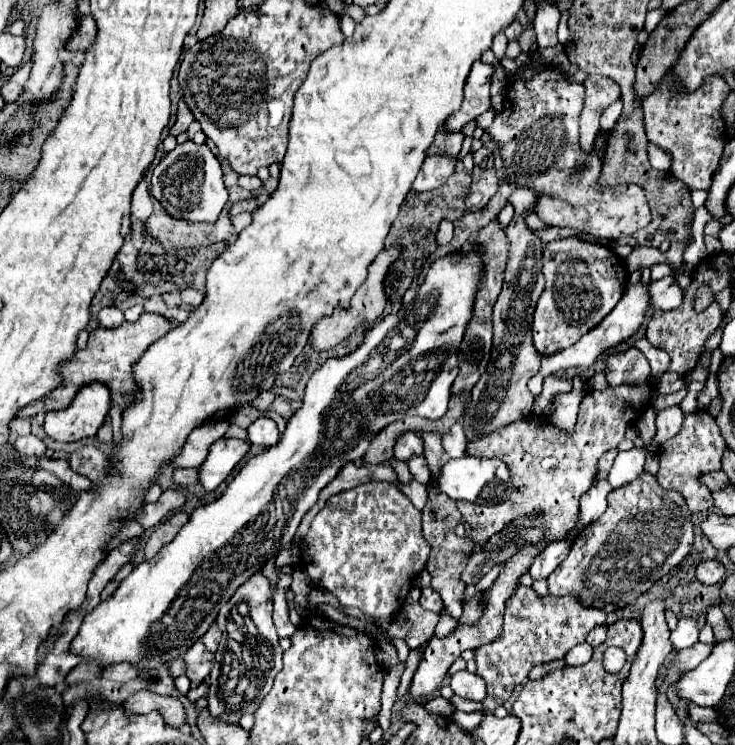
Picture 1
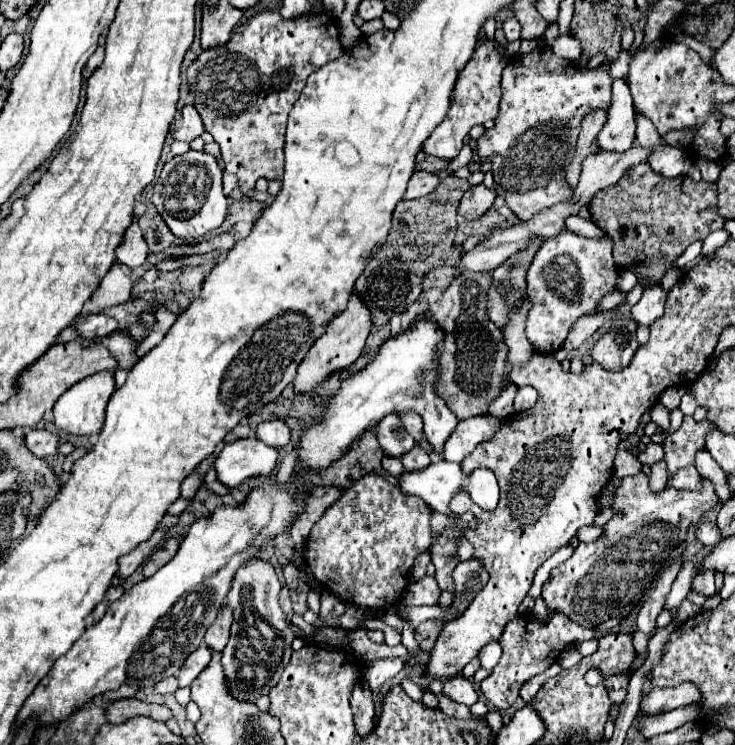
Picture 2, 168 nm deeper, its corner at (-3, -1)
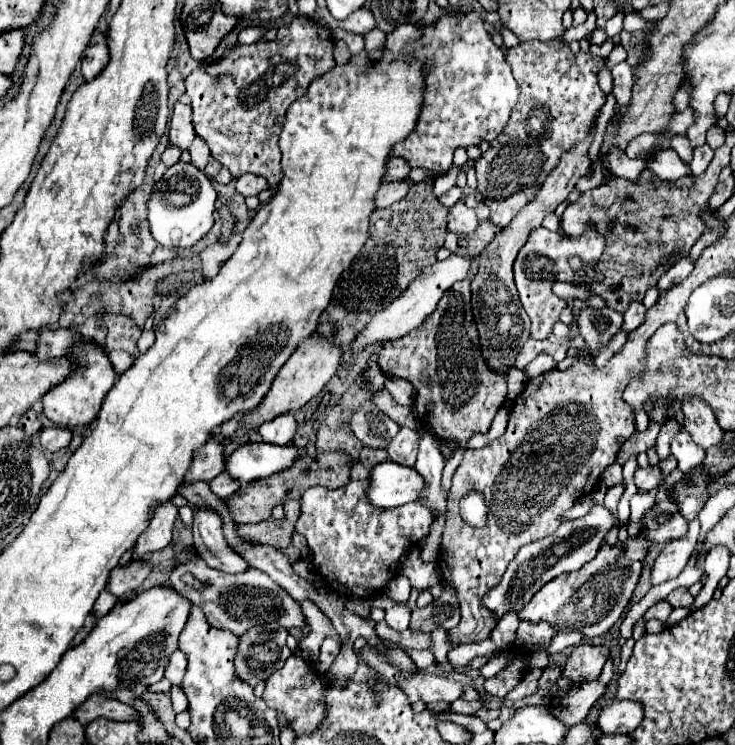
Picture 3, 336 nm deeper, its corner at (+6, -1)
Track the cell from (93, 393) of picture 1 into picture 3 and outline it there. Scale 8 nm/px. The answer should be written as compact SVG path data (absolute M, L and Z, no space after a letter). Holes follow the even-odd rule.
M79 343L73 349L77 351L71 351L69 355L77 355L77 363L81 363L81 367L77 369L77 375L61 383L61 387L53 387L53 391L49 391L49 395L45 395L43 399L43 413L47 415L47 419L59 427L69 427L69 429L79 425L91 425L99 413L103 397L115 383L111 361L99 345Z

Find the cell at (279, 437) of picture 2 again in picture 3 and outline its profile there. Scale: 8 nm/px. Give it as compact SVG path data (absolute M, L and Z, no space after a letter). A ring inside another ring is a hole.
M279 415L273 421L267 421L259 427L259 433L265 443L271 445L289 445L293 441L297 421L293 415Z

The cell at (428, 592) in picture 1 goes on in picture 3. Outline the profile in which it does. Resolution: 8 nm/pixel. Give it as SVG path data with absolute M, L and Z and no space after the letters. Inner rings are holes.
M419 545L409 549L401 557L401 573L411 581L413 589L427 589L439 583L439 567L437 563L425 563L419 559Z

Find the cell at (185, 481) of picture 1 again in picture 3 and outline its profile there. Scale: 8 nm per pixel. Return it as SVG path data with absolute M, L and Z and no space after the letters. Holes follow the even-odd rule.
M219 473L219 475L209 483L209 487L211 487L211 491L213 491L217 497L221 497L221 499L231 497L231 495L239 489L237 481L235 481L235 479L229 479L229 477L223 475L223 473Z

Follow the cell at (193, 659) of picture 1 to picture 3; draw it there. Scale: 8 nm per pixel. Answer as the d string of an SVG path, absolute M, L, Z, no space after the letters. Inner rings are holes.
M175 651L169 657L165 677L171 681L171 685L179 685L183 681L183 677L185 677L185 671L187 671L187 657L185 657L183 651Z

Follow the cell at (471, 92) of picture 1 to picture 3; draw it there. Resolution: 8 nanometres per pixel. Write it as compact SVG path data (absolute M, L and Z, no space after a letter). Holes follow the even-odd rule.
M467 13L463 17L443 17L435 25L427 25L425 29L417 29L411 23L405 23L401 27L395 27L387 33L387 47L391 47L393 53L397 53L397 41L405 41L401 51L411 51L417 59L427 61L427 91L425 91L425 105L421 109L421 119L415 127L415 131L403 141L397 143L393 149L393 155L403 157L411 163L411 167L423 167L433 171L433 177L445 173L453 163L453 151L457 147L467 145L479 145L481 139L491 141L499 131L503 131L505 123L509 121L511 107L517 101L519 87L511 75L511 67L505 61L503 51L491 41L483 27L483 19L475 13Z

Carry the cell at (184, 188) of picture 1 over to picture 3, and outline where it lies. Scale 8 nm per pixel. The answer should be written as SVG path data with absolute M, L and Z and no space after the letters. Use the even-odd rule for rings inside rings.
M177 161L173 167L167 169L163 179L159 179L153 185L151 197L147 201L147 219L155 241L161 243L163 247L193 247L201 237L205 237L211 231L215 223L213 219L215 199L217 199L217 193L209 177L193 163ZM171 193L177 193L179 197L173 197L175 201L169 201L167 195Z

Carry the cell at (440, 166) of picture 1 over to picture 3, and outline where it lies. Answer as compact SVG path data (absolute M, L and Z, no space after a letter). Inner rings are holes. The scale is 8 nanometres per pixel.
M407 181L383 183L377 197L375 197L375 205L377 207L389 207L389 205L401 201L409 193L409 187L411 187L411 183L407 183Z

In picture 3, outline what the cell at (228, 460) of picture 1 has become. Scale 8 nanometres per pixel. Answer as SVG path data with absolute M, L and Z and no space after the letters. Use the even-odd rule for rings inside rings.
M243 443L229 457L225 457L225 473L239 481L251 483L263 477L269 477L293 463L297 459L297 451L293 445L277 447L269 443Z

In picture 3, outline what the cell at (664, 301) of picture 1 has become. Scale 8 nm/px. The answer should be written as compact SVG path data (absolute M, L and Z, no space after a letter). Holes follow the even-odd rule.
M633 301L631 305L629 305L629 309L625 311L625 323L623 323L623 329L625 331L633 331L633 329L637 329L643 321L645 321L645 307L643 307L643 303L639 303L639 301Z

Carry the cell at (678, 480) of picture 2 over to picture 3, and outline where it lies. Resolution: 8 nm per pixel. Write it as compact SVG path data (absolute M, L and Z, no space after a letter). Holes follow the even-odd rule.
M639 467L635 471L635 485L639 489L655 489L661 481L663 481L661 467L645 467L645 469Z

